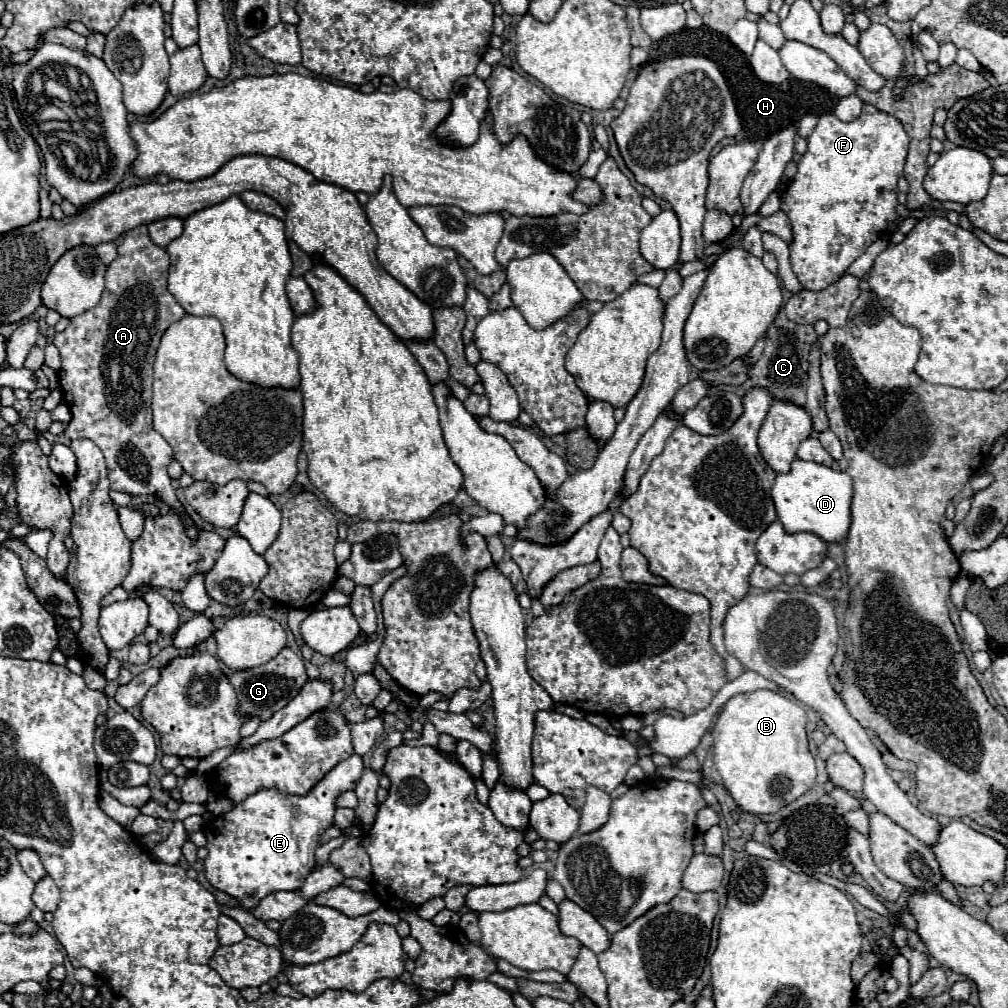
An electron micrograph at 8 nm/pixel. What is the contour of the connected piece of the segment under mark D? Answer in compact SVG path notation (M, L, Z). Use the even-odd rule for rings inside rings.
M796 458L790 472L778 474L772 486L772 500L778 520L786 532L814 532L826 542L842 542L850 528L852 480L846 472Z

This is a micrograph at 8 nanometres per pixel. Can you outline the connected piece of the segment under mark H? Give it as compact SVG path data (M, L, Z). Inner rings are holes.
M684 28L676 34L670 34L658 42L652 44L650 48L650 58L652 60L668 60L674 56L701 55L714 60L720 68L720 72L724 74L728 88L734 96L740 120L742 120L742 128L748 140L760 144L766 138L770 138L772 134L792 126L796 120L800 120L804 114L814 114L820 116L826 112L832 112L836 106L836 96L830 94L826 88L822 88L822 106L820 106L820 86L812 84L812 82L802 82L796 78L786 80L784 84L766 84L762 80L756 78L748 58L722 34L710 30L710 28L689 29Z

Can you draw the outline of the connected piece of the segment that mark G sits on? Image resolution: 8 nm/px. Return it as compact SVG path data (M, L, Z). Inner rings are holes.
M284 648L270 662L256 666L256 668L232 672L228 676L228 680L234 686L236 696L238 696L238 712L248 718L258 716L260 720L268 720L274 712L284 708L300 692L300 688L304 686L308 676L306 676L306 668L304 668L302 658L298 654L294 654L290 648Z

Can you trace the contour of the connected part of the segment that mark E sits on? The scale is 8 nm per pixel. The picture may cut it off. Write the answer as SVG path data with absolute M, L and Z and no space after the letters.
M352 754L332 768L304 798L286 796L278 790L260 790L236 804L222 820L218 816L208 824L208 830L204 830L208 838L208 858L204 860L208 882L238 898L246 908L254 908L272 892L300 890L306 876L312 872L318 836L334 822L334 800L342 792L356 788L362 770L362 758Z

